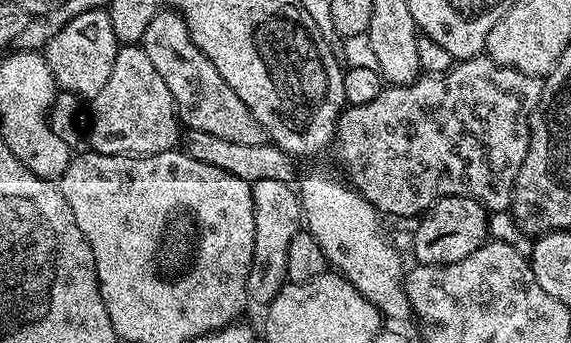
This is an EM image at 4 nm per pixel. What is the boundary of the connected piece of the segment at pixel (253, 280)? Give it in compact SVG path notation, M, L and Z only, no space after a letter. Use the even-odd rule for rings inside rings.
M256 181L252 185L252 209L254 210L254 221L256 233L252 245L252 265L246 278L246 293L251 304L262 303L269 305L280 293L280 289L287 282L286 266L288 265L288 245L292 237L296 237L298 231L303 230L304 216L302 214L302 201L297 190L284 181Z

